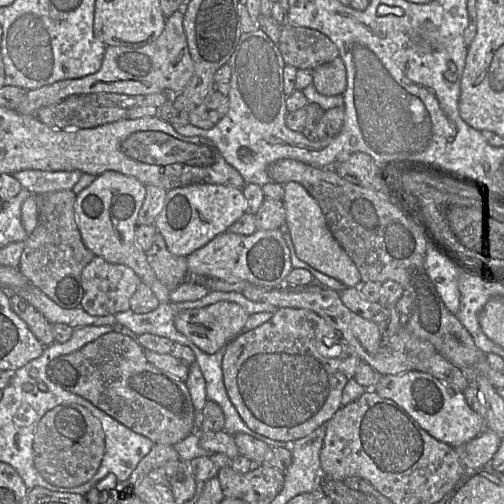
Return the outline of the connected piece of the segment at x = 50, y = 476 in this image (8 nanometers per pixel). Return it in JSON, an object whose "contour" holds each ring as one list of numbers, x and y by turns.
{"contour":[[61,404,49,410,34,433,34,466,44,480,58,487,77,487,90,481,104,453,105,433,101,422,78,404]]}

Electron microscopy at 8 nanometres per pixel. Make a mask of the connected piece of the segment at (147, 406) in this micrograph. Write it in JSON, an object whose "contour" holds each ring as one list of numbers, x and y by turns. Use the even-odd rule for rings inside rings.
{"contour":[[114,331,104,334,75,352,53,359,47,366,47,374,54,383,88,400,154,444,174,446,193,432,195,408,186,383,152,365,145,357,144,348,129,336]]}

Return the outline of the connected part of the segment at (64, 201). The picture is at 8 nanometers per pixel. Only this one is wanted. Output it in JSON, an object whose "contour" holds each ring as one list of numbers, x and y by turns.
{"contour":[[70,189,34,196,38,222,25,241,18,268,30,284,39,288,57,305,66,309,77,308,83,297,82,270,95,257,84,245,76,224,74,206,77,195]]}

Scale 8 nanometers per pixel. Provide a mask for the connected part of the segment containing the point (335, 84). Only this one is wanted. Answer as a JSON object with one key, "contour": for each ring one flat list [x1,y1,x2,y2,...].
{"contour":[[340,57,313,69,315,89,324,96,343,95,347,87,347,72]]}

